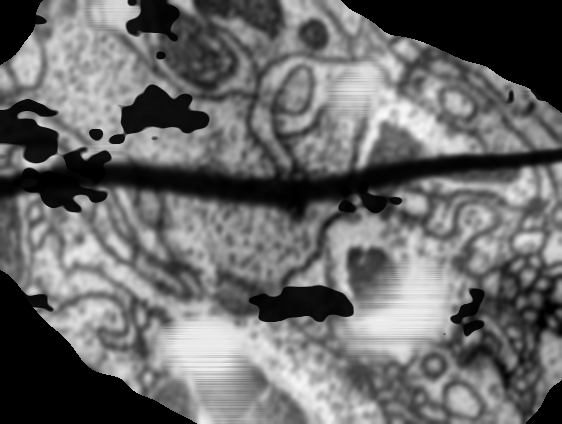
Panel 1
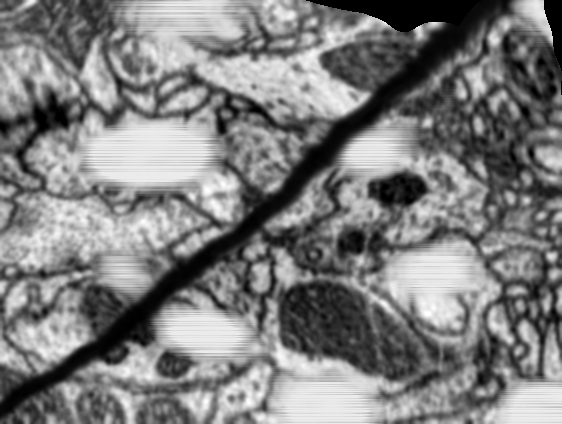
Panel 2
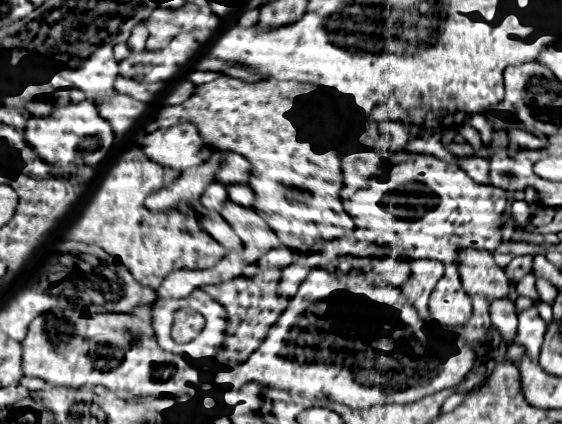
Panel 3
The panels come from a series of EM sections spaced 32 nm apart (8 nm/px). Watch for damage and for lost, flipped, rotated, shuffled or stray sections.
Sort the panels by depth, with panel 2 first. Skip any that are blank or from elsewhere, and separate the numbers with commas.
2, 3, 1

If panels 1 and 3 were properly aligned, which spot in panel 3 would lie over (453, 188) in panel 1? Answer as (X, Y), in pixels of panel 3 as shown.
(413, 313)

